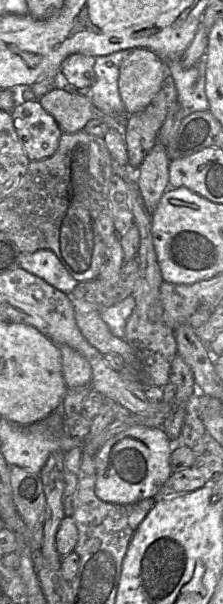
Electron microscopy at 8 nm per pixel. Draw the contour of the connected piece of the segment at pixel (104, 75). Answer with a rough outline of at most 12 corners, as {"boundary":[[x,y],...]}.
{"boundary":[[133,49],[95,57],[86,91],[105,115],[125,112],[118,80]]}

